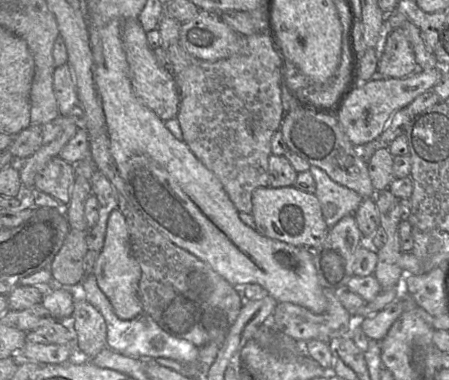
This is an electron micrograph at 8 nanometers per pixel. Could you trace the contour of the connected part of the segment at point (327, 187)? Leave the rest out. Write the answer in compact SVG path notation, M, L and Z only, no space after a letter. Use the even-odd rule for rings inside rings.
M311 165L308 171L314 178L314 195L320 202L323 217L330 228L344 216L356 213L363 200L358 193L333 181L317 166Z

